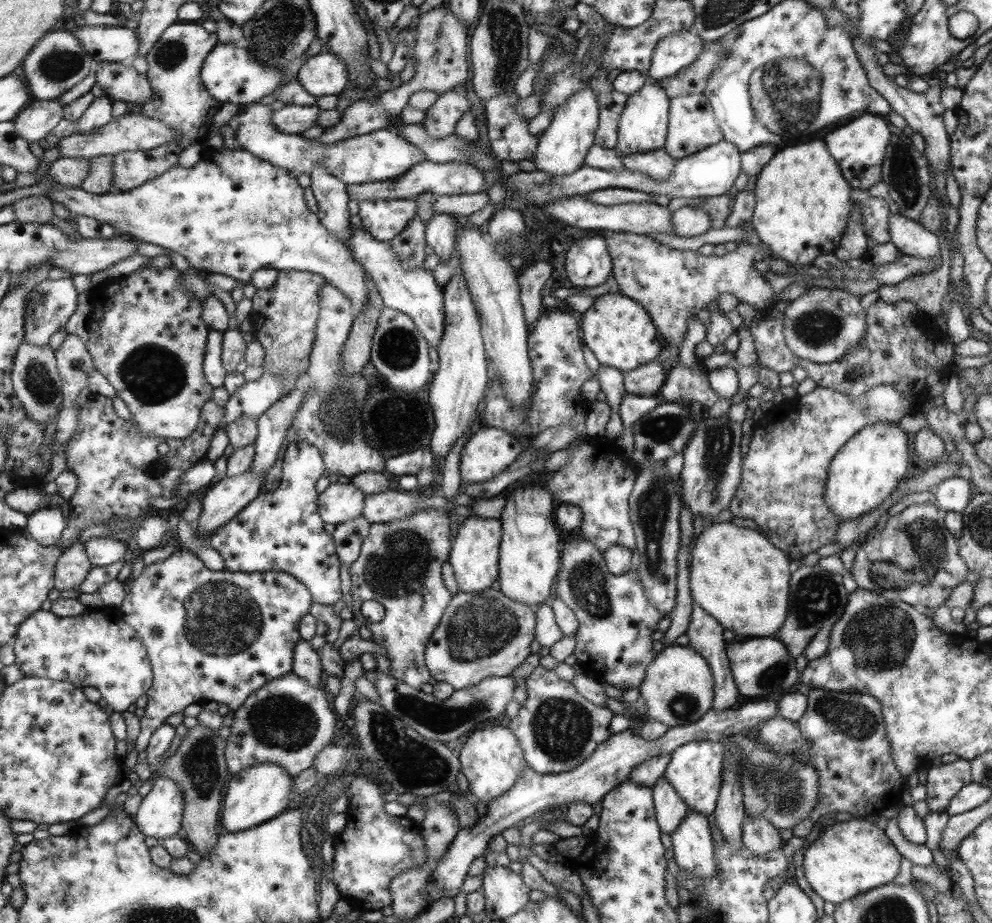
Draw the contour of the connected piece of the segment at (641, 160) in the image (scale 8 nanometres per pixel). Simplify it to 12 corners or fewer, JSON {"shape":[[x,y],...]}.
{"shape":[[664,148],[620,158],[628,170],[669,178],[675,158]]}

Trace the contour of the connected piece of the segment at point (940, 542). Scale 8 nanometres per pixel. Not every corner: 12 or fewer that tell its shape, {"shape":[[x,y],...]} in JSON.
{"shape":[[936,502],[870,530],[857,588],[925,609],[969,572]]}

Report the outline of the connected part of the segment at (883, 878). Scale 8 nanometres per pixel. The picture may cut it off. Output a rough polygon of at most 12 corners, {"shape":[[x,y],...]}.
{"shape":[[883,825],[818,830],[808,886],[835,906],[889,884],[902,862]]}

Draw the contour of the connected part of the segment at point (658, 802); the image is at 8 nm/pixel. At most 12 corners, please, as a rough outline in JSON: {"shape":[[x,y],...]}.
{"shape":[[665,779],[652,790],[659,827],[672,835],[689,806]]}

